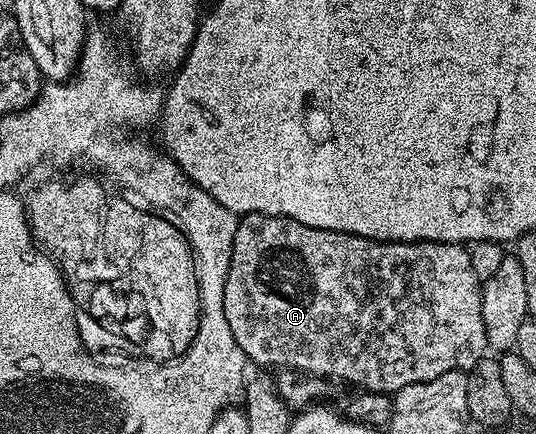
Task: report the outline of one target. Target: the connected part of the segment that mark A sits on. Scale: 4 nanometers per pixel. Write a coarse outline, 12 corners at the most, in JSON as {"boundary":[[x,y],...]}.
{"boundary":[[240,218],[260,368],[394,393],[489,348],[464,244]]}

